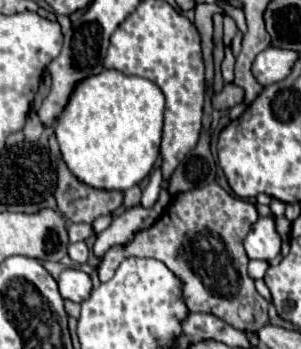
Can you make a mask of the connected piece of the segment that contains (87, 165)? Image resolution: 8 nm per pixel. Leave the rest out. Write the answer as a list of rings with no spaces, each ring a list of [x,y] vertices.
[[[104,70],[98,76],[82,80],[66,110],[56,124],[56,140],[62,150],[62,158],[70,172],[84,184],[100,190],[128,190],[140,184],[154,168],[160,156],[162,140],[162,114],[164,114],[164,94],[162,90],[144,78],[124,76],[118,70]]]

